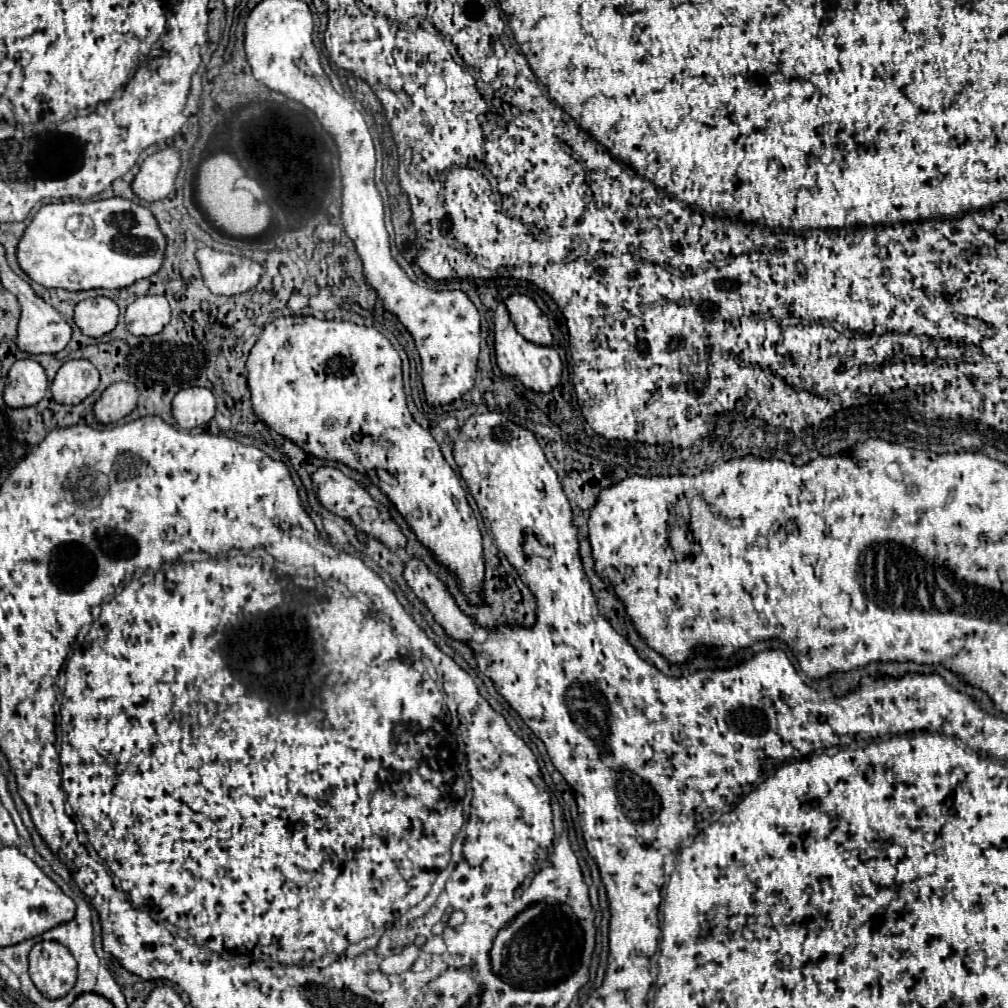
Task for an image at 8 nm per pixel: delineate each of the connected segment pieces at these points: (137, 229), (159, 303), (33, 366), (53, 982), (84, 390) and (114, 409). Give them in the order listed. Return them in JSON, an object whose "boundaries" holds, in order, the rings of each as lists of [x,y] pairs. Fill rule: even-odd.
{"boundaries":[[[[108,198],[96,202],[60,202],[42,206],[24,230],[16,258],[20,268],[46,288],[90,290],[90,288],[124,288],[140,278],[156,274],[164,260],[166,238],[158,228],[154,214],[124,198]],[[72,214],[86,214],[94,220],[92,238],[78,240],[66,230],[66,220]]],[[[164,296],[136,298],[126,310],[126,328],[134,336],[158,334],[170,322],[170,306]]],[[[18,360],[12,364],[4,382],[4,402],[10,408],[28,408],[38,404],[48,388],[44,368],[32,360]]],[[[38,942],[30,950],[30,978],[46,998],[62,998],[76,984],[76,960],[58,942]]],[[[68,360],[60,366],[50,390],[58,404],[80,404],[100,382],[98,370],[88,360]]],[[[116,382],[108,386],[94,404],[94,418],[100,424],[112,424],[128,416],[138,402],[138,390],[130,382]]]]}

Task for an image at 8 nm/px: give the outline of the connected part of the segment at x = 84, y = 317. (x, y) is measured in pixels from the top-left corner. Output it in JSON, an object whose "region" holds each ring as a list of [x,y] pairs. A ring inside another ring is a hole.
{"region":[[[86,298],[74,308],[74,322],[86,336],[104,336],[116,328],[118,306],[110,298]]]}

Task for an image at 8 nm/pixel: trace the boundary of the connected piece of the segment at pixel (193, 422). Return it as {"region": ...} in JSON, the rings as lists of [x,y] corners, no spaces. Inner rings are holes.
{"region":[[[184,388],[172,400],[172,416],[180,428],[192,430],[216,414],[216,398],[208,388]]]}

